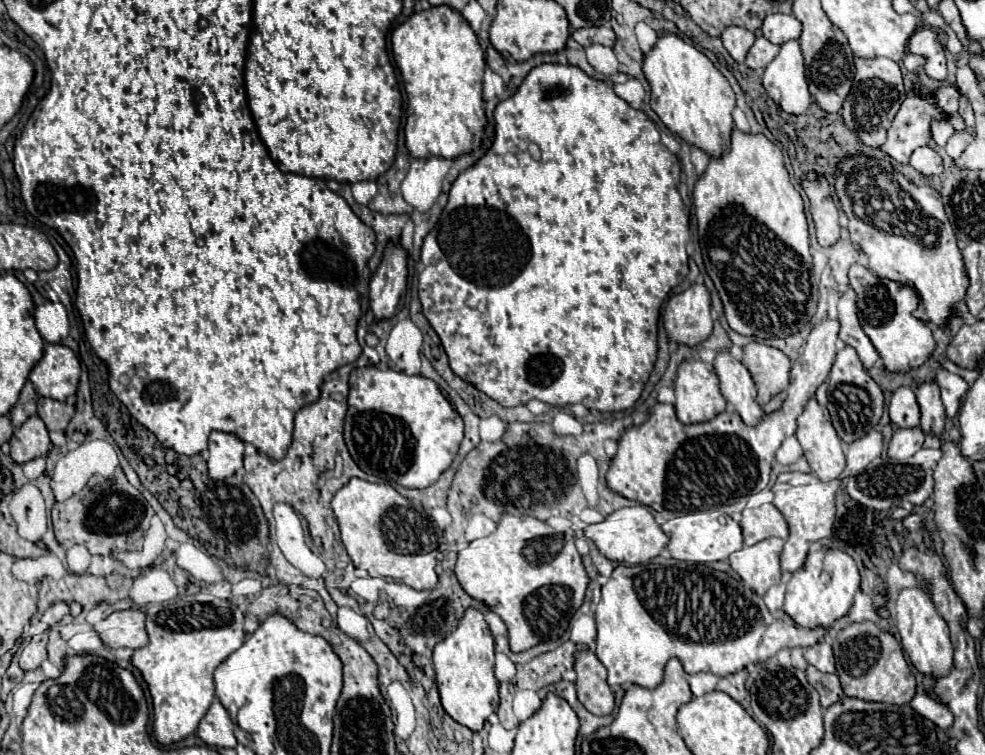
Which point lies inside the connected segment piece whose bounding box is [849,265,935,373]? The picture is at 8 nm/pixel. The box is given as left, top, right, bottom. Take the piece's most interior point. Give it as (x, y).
(885, 308)

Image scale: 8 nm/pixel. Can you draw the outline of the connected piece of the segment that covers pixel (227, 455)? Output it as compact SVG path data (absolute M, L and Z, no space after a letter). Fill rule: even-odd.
M213 431L209 435L207 469L211 479L225 479L243 467L245 443L231 433Z

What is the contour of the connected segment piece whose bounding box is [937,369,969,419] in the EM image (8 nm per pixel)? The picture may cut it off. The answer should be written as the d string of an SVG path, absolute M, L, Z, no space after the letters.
M941 369L937 373L937 383L941 387L941 397L943 397L943 405L945 405L947 417L953 419L955 413L959 411L961 397L967 393L969 385L967 385L967 381L963 377L959 377L955 373L949 373L945 369Z

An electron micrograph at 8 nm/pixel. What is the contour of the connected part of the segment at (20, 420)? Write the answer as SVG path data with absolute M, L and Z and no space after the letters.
M27 381L21 389L21 395L19 395L19 401L15 403L15 407L11 409L9 417L11 417L11 425L17 429L21 427L29 417L33 417L37 413L37 393L33 389L33 385Z

